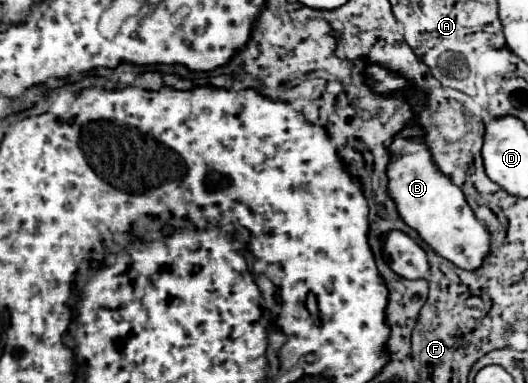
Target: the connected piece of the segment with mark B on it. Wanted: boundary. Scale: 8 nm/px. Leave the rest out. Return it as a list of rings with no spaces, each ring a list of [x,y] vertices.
[[[405,127],[391,143],[391,161],[387,167],[389,195],[393,197],[403,221],[413,227],[441,257],[465,271],[475,271],[491,253],[489,231],[467,205],[461,189],[453,185],[431,161],[419,127]]]

